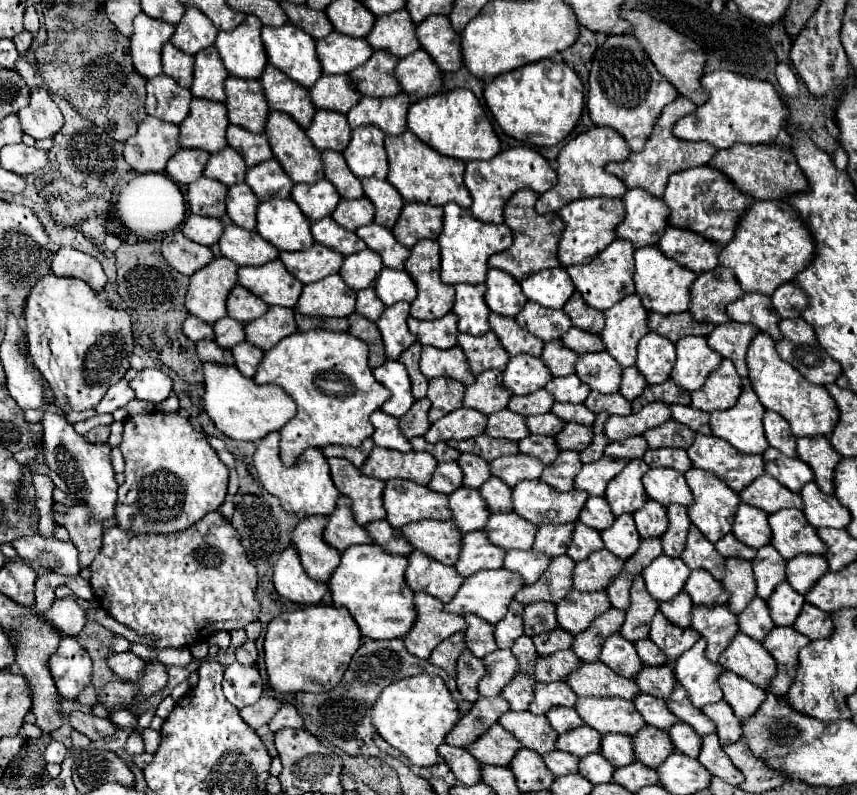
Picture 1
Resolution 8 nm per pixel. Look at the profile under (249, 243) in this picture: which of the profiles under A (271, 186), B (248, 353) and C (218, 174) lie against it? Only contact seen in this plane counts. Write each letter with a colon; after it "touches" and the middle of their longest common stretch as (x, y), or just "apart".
A: apart
B: apart
C: apart

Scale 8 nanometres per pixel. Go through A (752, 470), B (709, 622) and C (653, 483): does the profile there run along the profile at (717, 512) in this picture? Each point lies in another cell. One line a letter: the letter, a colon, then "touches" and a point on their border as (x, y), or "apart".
A: touches (718, 476)
B: apart
C: touches (690, 490)

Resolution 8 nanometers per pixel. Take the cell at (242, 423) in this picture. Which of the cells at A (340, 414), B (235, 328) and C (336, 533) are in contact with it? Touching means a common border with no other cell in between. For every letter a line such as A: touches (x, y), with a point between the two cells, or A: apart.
A: touches (283, 391)
B: apart
C: apart

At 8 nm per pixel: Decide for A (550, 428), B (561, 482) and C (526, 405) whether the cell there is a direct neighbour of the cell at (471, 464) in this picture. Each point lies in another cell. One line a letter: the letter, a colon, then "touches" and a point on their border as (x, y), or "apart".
A: apart
B: apart
C: apart

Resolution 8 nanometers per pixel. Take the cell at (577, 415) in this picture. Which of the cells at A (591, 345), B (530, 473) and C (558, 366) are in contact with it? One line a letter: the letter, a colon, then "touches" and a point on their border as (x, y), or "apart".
A: apart
B: apart
C: apart

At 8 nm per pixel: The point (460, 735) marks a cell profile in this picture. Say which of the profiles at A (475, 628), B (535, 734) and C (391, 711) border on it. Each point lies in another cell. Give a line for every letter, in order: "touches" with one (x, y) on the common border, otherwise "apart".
A: apart
B: touches (502, 715)
C: touches (452, 729)

